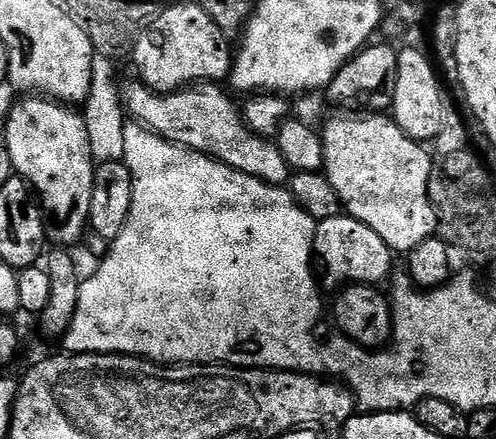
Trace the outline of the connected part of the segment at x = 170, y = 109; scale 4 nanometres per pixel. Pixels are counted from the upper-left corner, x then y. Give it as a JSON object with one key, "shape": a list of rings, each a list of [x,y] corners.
{"shape":[[[133,80],[121,87],[121,101],[125,113],[156,132],[160,137],[199,150],[209,158],[236,168],[248,176],[256,176],[273,186],[285,187],[292,177],[288,160],[280,152],[277,141],[254,134],[246,127],[243,111],[224,91],[218,82],[195,82],[171,94],[158,94],[141,80]]]}

